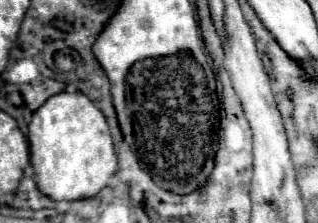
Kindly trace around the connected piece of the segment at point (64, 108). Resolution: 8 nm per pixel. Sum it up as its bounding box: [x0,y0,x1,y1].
[28,92,118,200]

